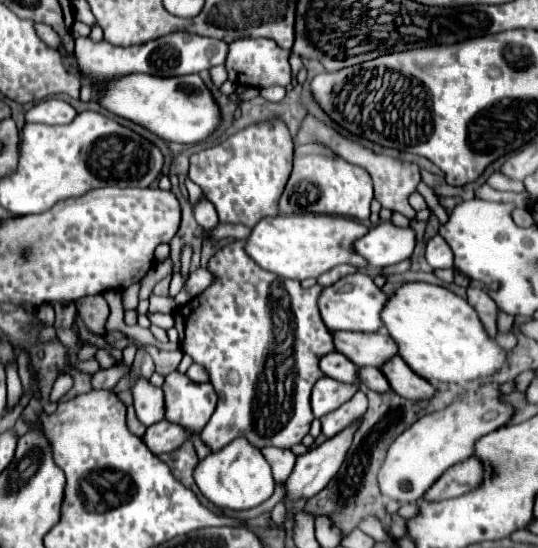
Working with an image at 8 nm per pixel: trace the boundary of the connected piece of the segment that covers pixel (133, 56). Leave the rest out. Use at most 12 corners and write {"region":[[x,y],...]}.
{"region":[[174,32],[138,46],[76,38],[92,86],[108,78],[198,74],[226,62],[228,44]]}

